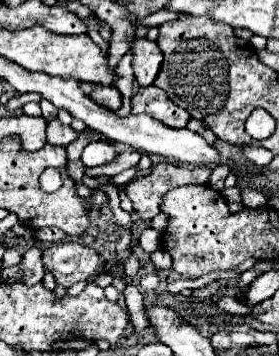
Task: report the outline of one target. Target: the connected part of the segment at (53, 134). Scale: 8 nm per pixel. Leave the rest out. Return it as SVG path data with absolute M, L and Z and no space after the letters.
M57 119L47 123L47 143L67 147L71 141L75 141L75 137L79 137L79 133L75 133L69 125L61 125Z

